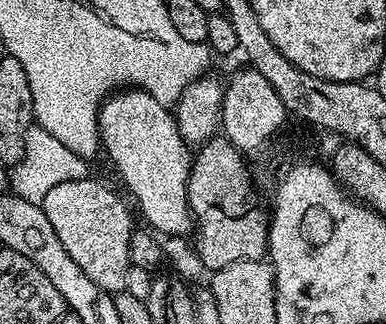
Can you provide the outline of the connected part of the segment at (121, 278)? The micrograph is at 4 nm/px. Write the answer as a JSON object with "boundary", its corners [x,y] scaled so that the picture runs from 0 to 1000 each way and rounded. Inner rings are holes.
{"boundary":[[[238,549],[161,559],[161,571],[140,571],[140,583],[119,596],[109,636],[119,682],[130,682],[140,719],[150,719],[150,744],[161,744],[161,769],[181,781],[192,818],[202,818],[202,830],[212,830],[212,843],[223,843],[223,855],[233,855],[262,901],[298,904],[319,898],[326,880],[342,809],[337,731],[347,691],[321,630],[324,605]]]}

